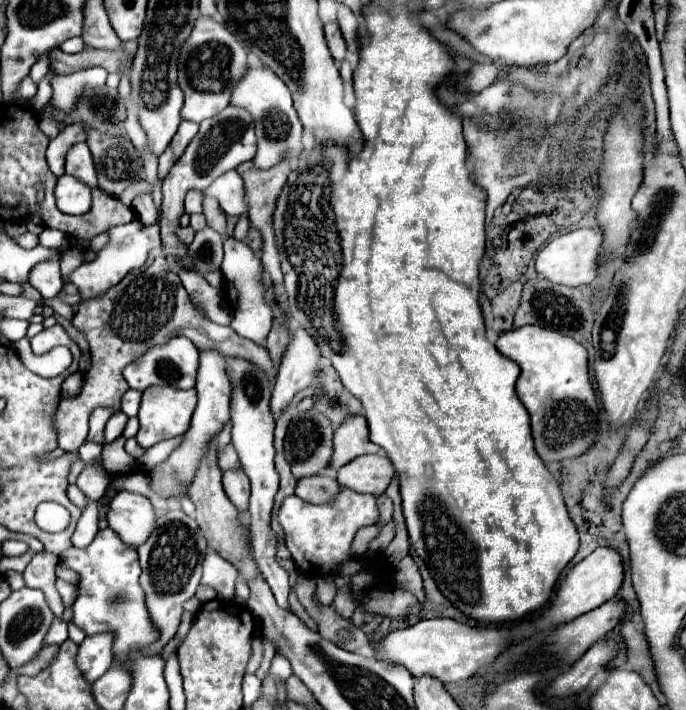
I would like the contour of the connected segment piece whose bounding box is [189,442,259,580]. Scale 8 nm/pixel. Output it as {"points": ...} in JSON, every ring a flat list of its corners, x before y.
{"points":[[211,442,209,452,201,460,201,466,197,470,197,476,195,476,195,480,193,480,191,488,189,488,189,496,191,496,193,504,197,506,197,524,199,524,201,532,203,532,203,536,207,538,209,550,215,550,225,560,229,560,231,564,235,564,237,570,239,570,239,576,243,580,257,578,259,576,259,568,257,568,257,564,253,562,253,556,251,556,249,538,247,538,247,524,243,524,237,508,225,496,223,486,221,486,221,470,217,466,215,442]]}

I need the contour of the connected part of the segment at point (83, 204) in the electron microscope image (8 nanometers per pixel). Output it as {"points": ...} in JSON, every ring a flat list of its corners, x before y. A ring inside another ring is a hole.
{"points":[[63,174,57,180,55,198,57,208,63,214,85,214,91,208,91,188,69,174]]}

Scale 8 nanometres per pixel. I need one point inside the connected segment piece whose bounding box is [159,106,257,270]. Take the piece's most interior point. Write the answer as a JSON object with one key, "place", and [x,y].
{"place":[223,142]}

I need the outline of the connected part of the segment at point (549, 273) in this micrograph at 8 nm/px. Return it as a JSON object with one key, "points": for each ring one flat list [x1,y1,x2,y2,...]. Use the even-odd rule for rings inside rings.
{"points":[[579,228,567,234,561,234,553,238,545,248,537,254,535,270,539,276,543,276,549,282,563,284,563,286,581,286,581,284,591,284,595,280,595,264,599,258,599,246,601,246,601,230,589,230,589,228]]}

